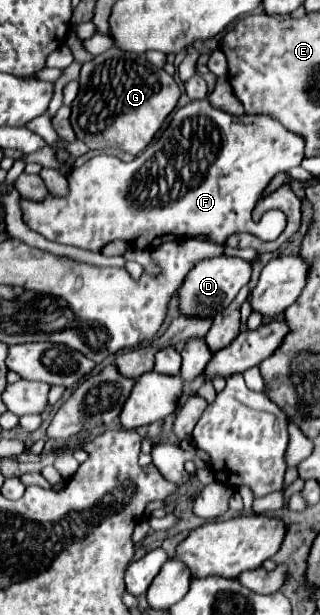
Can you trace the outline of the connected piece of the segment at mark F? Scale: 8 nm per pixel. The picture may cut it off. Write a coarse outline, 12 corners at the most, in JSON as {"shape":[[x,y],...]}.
{"shape":[[180,107],[124,163],[96,155],[68,195],[20,195],[50,241],[102,251],[234,233],[304,141],[266,115]]}

